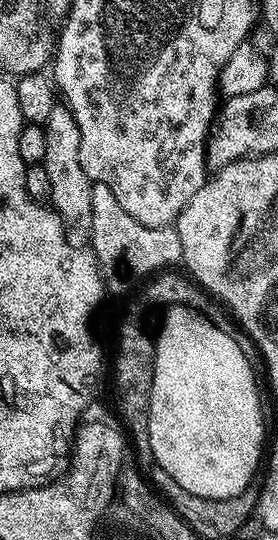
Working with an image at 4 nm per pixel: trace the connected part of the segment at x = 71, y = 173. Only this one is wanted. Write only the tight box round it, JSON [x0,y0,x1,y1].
[43,103,93,225]

